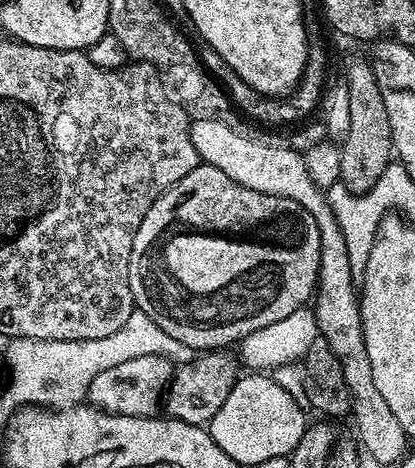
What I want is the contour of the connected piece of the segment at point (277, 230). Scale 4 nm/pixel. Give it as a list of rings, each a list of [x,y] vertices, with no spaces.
[[[201,163],[158,197],[133,234],[129,262],[133,306],[147,313],[167,337],[175,337],[195,353],[225,349],[306,306],[317,289],[320,260],[319,225],[303,205],[247,189],[231,181],[223,169]]]

